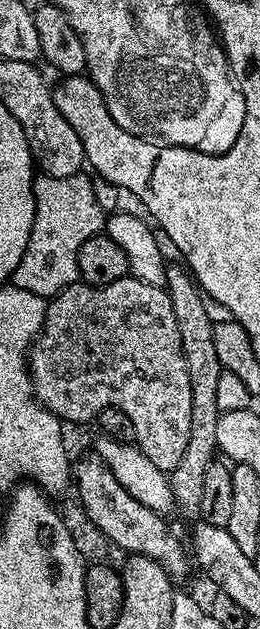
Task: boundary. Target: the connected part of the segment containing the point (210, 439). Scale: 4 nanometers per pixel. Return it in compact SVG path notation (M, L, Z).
M166 265L164 287L169 291L171 308L175 308L175 320L179 324L183 356L187 360L187 376L191 380L191 437L187 440L183 460L179 460L174 470L168 471L169 483L176 509L182 510L187 517L196 519L200 515L203 504L203 475L207 473L207 468L219 454L216 432L222 412L219 403L215 401L215 396L222 368L219 355L215 353L213 335L215 318L214 315L209 315L209 310L205 307L206 299L203 297L203 291L193 275L184 265Z

